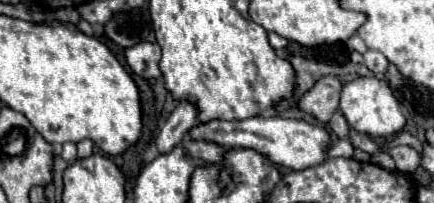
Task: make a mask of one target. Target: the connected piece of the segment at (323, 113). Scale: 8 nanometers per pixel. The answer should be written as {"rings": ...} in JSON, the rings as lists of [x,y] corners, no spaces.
{"rings":[[[322,77],[296,101],[296,107],[310,113],[316,121],[328,123],[332,113],[338,109],[340,89],[342,83],[336,77]]]}

